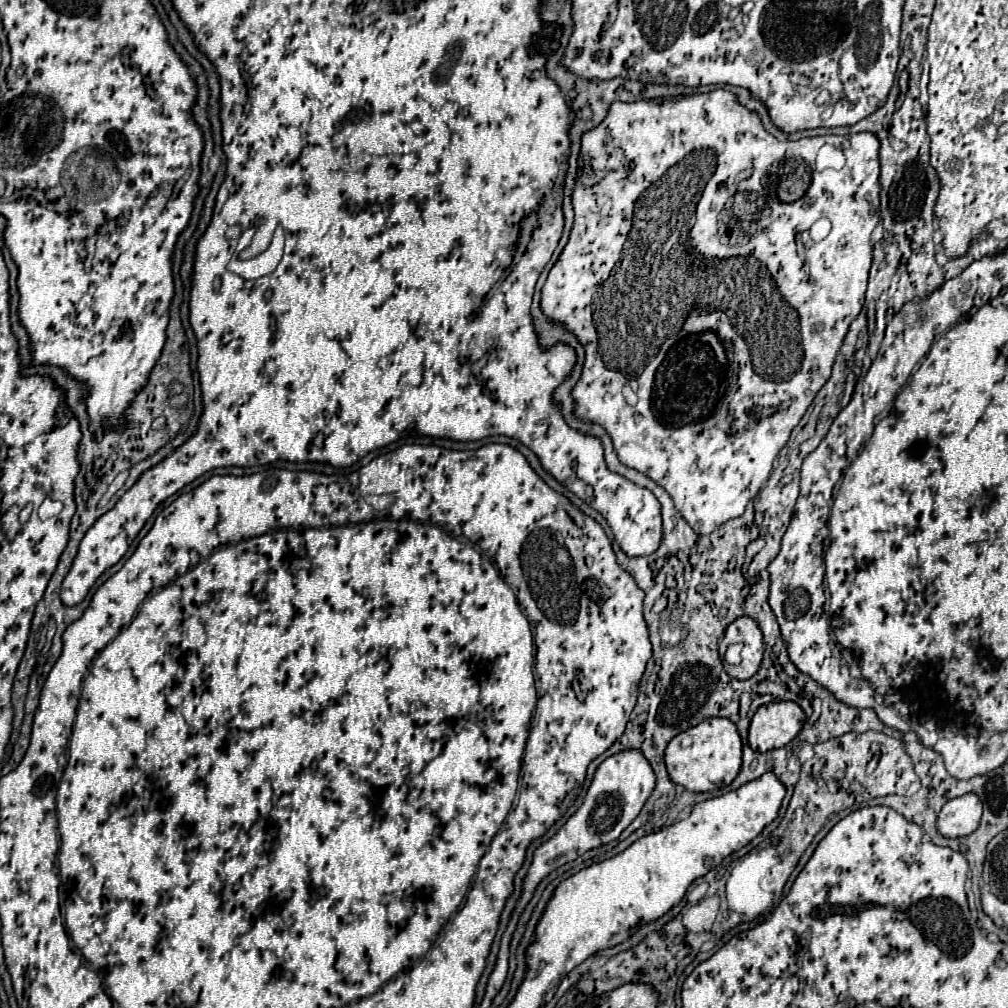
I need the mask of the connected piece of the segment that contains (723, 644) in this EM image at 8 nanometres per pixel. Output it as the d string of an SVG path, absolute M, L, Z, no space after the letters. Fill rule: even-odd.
M743 615L737 617L733 623L727 625L723 639L719 641L718 651L723 661L723 667L727 671L729 677L733 679L749 679L757 673L759 665L761 665L761 657L763 657L763 635L761 629L757 627L757 623ZM731 643L743 643L743 651L741 651L741 663L739 665L729 665L725 663L724 654L727 647Z

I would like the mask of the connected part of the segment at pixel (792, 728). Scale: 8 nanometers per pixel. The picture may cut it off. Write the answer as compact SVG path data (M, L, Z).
M793 701L761 705L749 725L749 747L757 753L783 747L801 731L805 713Z

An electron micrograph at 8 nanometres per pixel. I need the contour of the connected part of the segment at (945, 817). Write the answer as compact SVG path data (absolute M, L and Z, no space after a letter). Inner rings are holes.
M965 793L961 797L949 799L939 817L937 829L943 837L965 837L979 827L983 803L975 793Z

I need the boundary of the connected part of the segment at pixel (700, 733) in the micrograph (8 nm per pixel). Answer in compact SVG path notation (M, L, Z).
M709 717L699 725L675 735L665 749L665 765L671 781L687 791L713 791L729 785L741 767L741 737L729 719Z

